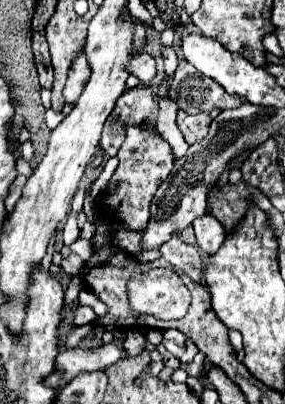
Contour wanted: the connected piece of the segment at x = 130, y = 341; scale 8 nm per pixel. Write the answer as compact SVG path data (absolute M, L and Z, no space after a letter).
M127 330L123 348L127 348L129 356L137 356L145 348L145 336L139 330Z

